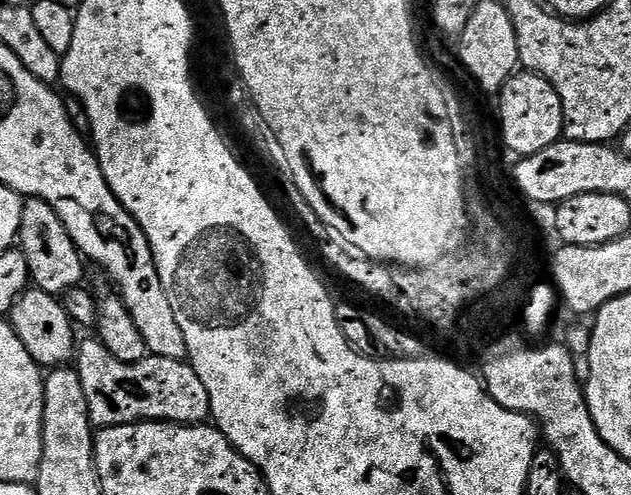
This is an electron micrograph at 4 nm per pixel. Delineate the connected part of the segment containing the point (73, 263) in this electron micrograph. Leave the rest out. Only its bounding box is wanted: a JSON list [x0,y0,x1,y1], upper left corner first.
[19,198,86,298]

